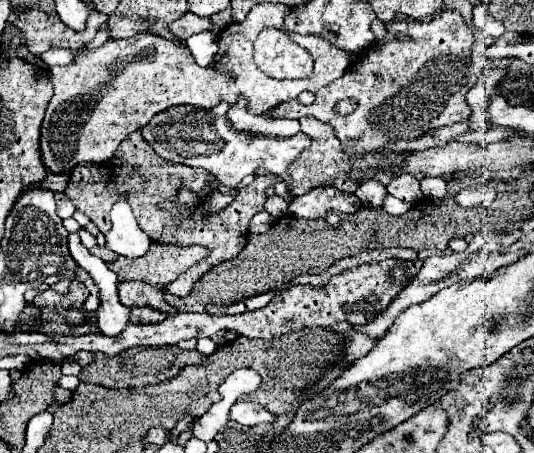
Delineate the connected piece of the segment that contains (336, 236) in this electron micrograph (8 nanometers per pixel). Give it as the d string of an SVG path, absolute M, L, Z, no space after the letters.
M449 181L447 189L449 195L439 207L429 201L421 201L409 213L393 217L383 209L371 209L363 205L353 215L339 215L341 223L337 227L327 225L325 219L307 221L293 215L283 215L267 233L249 235L249 243L245 245L245 249L235 259L225 261L213 267L209 273L205 273L205 277L195 283L195 289L187 297L175 297L163 291L165 299L179 311L201 313L207 309L207 305L225 307L245 297L267 293L277 285L289 283L293 277L301 273L321 273L337 259L351 257L361 251L383 247L407 247L413 251L447 249L447 243L451 239L477 233L483 227L479 225L479 209L461 207L453 199L453 195L463 189L463 183Z

